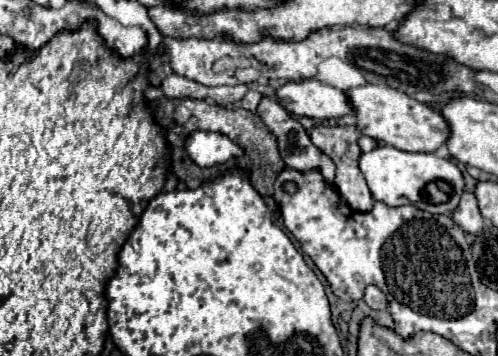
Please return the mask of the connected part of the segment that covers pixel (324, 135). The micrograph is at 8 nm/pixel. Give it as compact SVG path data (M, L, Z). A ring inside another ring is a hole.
M316 126L310 132L310 140L316 148L320 148L324 154L328 154L332 158L332 162L336 164L336 180L334 186L340 192L340 196L354 208L354 210L370 210L374 200L372 194L358 170L358 156L360 156L360 148L356 144L358 140L358 130L356 126Z

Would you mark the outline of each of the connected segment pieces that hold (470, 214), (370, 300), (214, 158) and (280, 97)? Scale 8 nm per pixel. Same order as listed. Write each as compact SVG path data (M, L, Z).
M462 194L458 208L452 212L452 220L472 236L478 236L482 232L482 214L478 210L474 194Z
M368 286L364 292L364 302L372 308L372 310L386 310L388 302L386 296L376 288L376 286Z
M192 132L186 138L186 152L202 168L242 156L242 150L228 136L218 132Z
M318 80L286 82L276 88L276 94L272 98L294 116L324 120L352 114L346 94L338 88L324 86Z

